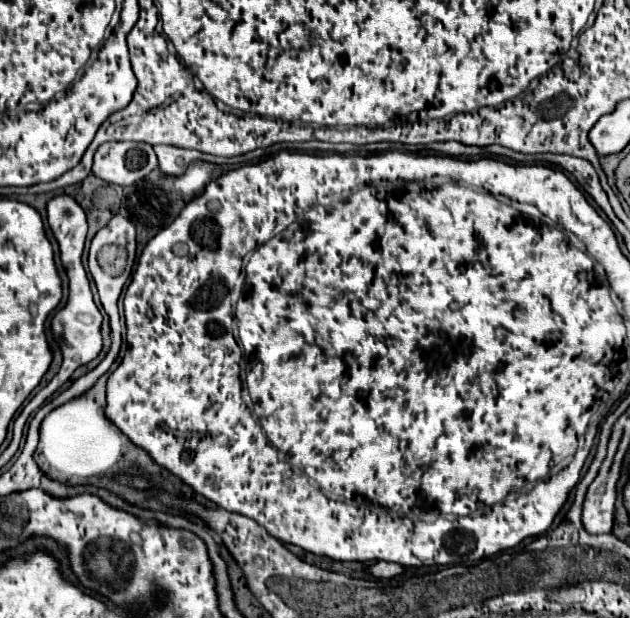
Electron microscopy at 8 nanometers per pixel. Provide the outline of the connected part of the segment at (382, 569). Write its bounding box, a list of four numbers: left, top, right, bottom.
[368,563,406,579]

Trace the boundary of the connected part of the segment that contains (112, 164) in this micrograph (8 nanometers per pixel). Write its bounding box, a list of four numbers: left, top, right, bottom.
[92,141,158,185]

